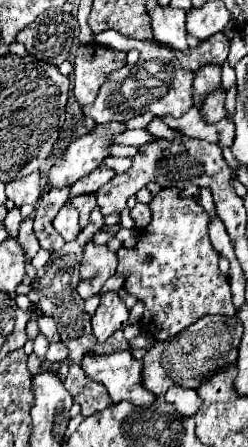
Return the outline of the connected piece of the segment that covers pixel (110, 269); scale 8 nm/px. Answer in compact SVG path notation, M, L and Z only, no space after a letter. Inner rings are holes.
M92 241L86 243L84 259L80 263L80 283L78 293L82 299L98 295L104 283L116 273L118 261L116 253L108 249L108 245L96 245Z

